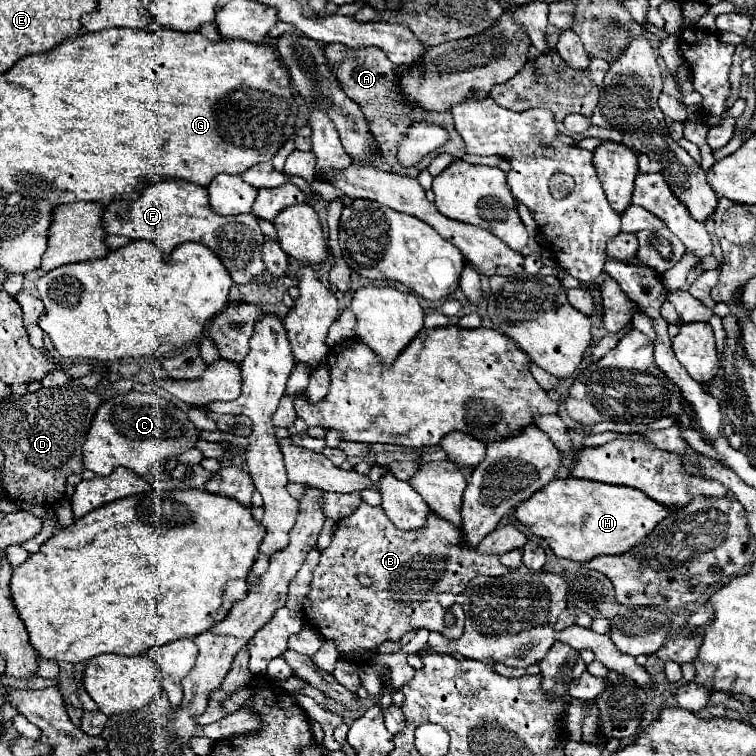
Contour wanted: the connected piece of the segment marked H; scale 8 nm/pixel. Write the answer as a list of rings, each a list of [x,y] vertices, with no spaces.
[[[555,478],[523,500],[515,518],[553,550],[555,556],[587,562],[601,554],[621,554],[639,544],[671,510],[629,486],[611,486],[581,478]]]

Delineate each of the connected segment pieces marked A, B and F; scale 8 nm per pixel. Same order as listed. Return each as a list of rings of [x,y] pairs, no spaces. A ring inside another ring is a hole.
[[[327,44],[325,46],[325,56],[329,60],[329,66],[333,68],[339,84],[343,86],[345,94],[349,94],[363,110],[369,126],[371,126],[371,132],[373,136],[377,138],[379,142],[379,148],[387,160],[387,164],[391,167],[391,171],[400,175],[416,178],[418,171],[427,169],[431,160],[440,153],[446,152],[447,154],[453,154],[455,158],[461,158],[465,154],[465,142],[459,138],[459,134],[455,132],[455,126],[453,126],[453,118],[449,116],[447,122],[441,122],[441,126],[451,134],[449,138],[449,144],[445,144],[443,148],[439,148],[437,152],[432,152],[423,157],[421,162],[411,168],[403,168],[395,160],[395,154],[397,154],[398,144],[405,137],[405,130],[407,130],[407,120],[409,116],[401,116],[403,112],[403,106],[405,104],[397,104],[395,100],[399,96],[393,96],[391,92],[397,88],[399,84],[399,70],[395,70],[395,64],[389,62],[389,58],[379,50],[379,48],[347,48],[343,44]]]
[[[361,502],[361,506],[339,522],[331,544],[321,552],[321,562],[313,570],[309,594],[303,600],[303,620],[317,628],[325,640],[333,640],[339,658],[359,663],[355,655],[373,652],[383,642],[397,642],[413,628],[429,628],[441,632],[449,640],[463,634],[465,614],[461,604],[453,604],[455,626],[445,626],[445,608],[437,596],[441,592],[461,594],[467,582],[475,576],[503,576],[509,568],[499,562],[499,556],[479,554],[463,544],[463,534],[457,526],[431,514],[425,528],[403,532],[381,512],[381,508]],[[359,574],[367,574],[373,586],[363,588],[357,582]]]
[[[165,180],[153,186],[147,186],[139,200],[135,202],[111,202],[103,214],[105,232],[127,236],[131,240],[151,240],[161,256],[167,256],[185,242],[199,242],[211,248],[221,260],[227,272],[231,274],[233,282],[249,284],[255,278],[263,276],[265,262],[261,256],[261,244],[265,236],[259,228],[259,222],[253,214],[239,214],[239,216],[219,216],[209,208],[207,188],[185,182],[185,180]]]

